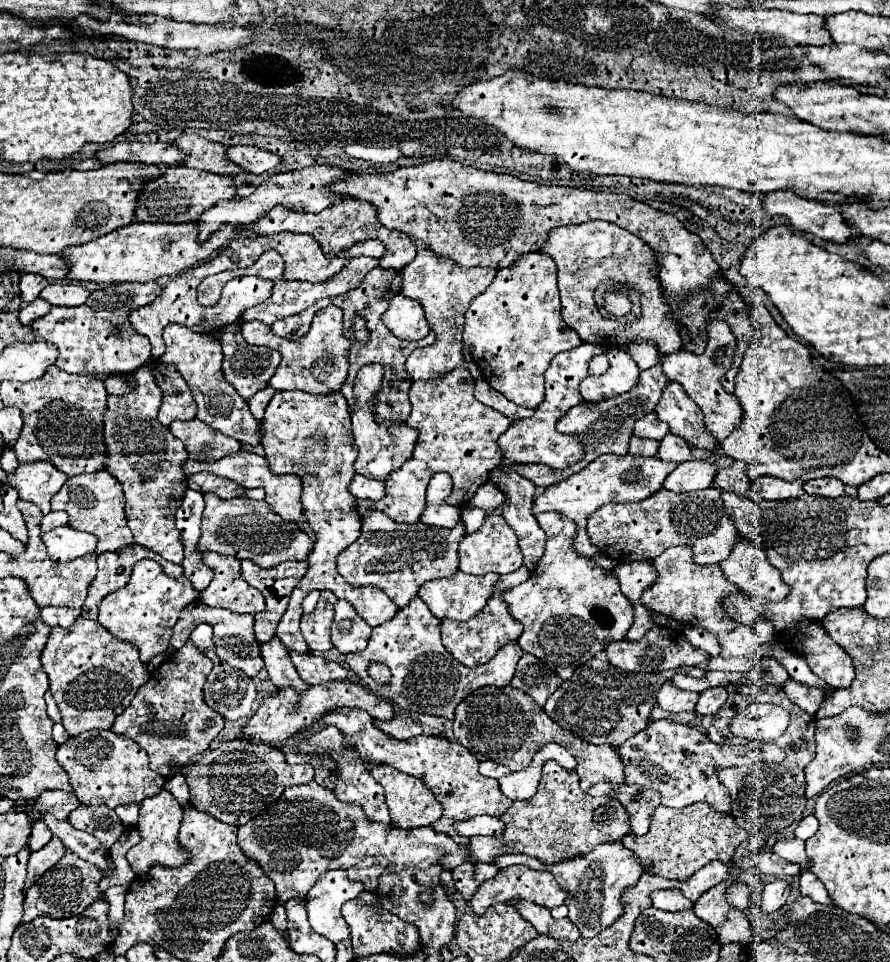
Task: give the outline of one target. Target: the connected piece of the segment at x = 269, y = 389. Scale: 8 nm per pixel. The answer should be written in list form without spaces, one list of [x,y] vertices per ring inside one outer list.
[[[266,385],[262,391],[258,391],[254,397],[248,399],[250,411],[252,411],[252,415],[254,415],[258,421],[262,421],[262,417],[264,417],[264,409],[266,409],[266,405],[268,405],[268,401],[272,399],[274,393],[276,393],[276,389],[274,389],[272,385]]]

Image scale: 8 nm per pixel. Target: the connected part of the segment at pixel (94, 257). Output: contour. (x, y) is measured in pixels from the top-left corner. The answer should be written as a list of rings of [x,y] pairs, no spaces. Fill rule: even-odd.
[[[130,223],[118,231],[112,231],[110,235],[98,237],[90,243],[68,247],[60,253],[60,257],[68,265],[68,279],[78,281],[92,281],[98,285],[112,285],[112,283],[146,283],[156,281],[158,277],[170,275],[176,277],[182,271],[194,267],[198,261],[204,261],[212,257],[220,247],[224,247],[240,229],[222,227],[214,239],[208,239],[206,243],[198,243],[196,239],[196,223],[182,223],[182,225],[170,225],[170,223]]]

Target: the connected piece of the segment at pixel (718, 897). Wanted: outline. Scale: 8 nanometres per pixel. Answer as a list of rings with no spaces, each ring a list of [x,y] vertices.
[[[722,881],[714,885],[710,891],[706,891],[696,903],[694,903],[694,913],[712,925],[718,933],[718,941],[722,945],[726,943],[740,943],[740,945],[750,945],[752,943],[752,931],[750,931],[750,921],[746,915],[734,907],[728,905],[724,899],[724,891],[732,885],[732,881]]]

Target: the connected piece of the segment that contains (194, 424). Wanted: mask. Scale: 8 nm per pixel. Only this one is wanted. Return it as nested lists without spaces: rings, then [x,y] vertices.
[[[200,419],[174,421],[170,425],[170,431],[174,437],[178,437],[184,443],[188,455],[198,461],[210,463],[210,461],[234,455],[242,447],[240,441],[236,441],[232,437],[224,437],[222,433],[214,431]]]

